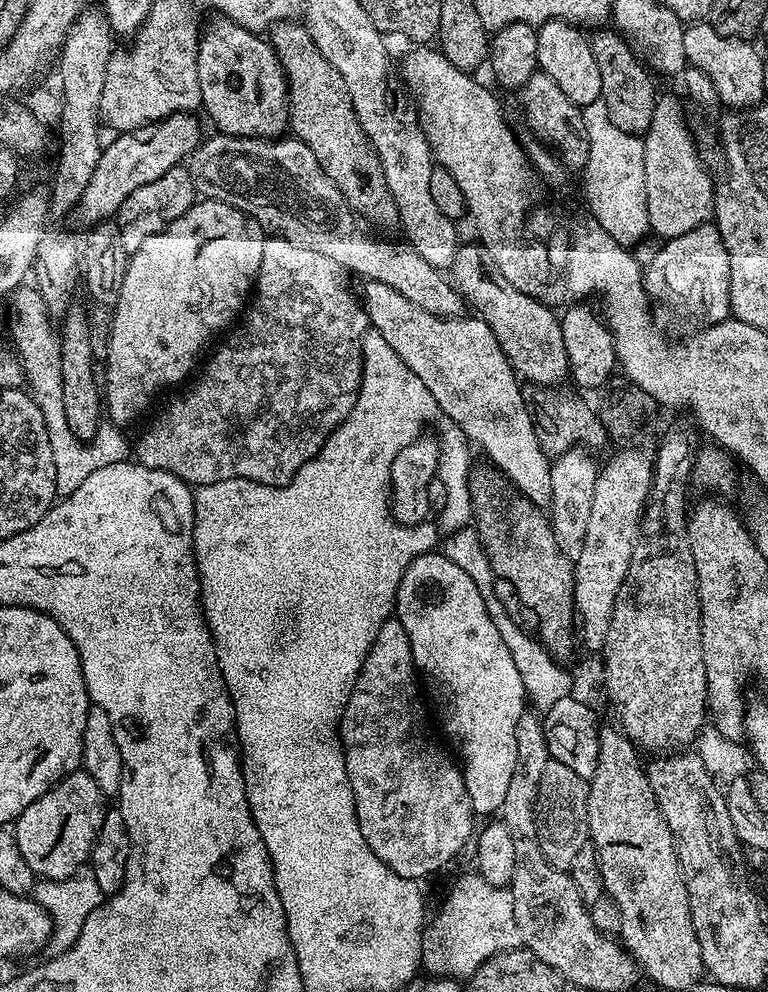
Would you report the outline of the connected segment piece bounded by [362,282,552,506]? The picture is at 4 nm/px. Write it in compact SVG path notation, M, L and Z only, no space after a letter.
M371 282L363 286L365 288L364 296L362 295L362 307L368 315L369 325L380 332L382 338L386 338L386 342L394 350L394 354L398 354L398 358L402 358L402 362L410 366L410 370L414 370L418 378L422 378L422 382L436 399L441 413L445 417L448 415L447 419L460 427L476 448L478 446L488 454L493 460L489 461L510 479L511 485L514 488L516 486L515 489L524 495L530 504L551 505L550 457L542 450L541 433L534 423L534 416L532 420L527 406L524 405L524 396L520 393L521 381L517 377L516 370L506 358L498 338L490 330L488 323L475 314L444 320L440 316L414 306L409 300L402 298L398 290L390 286Z

